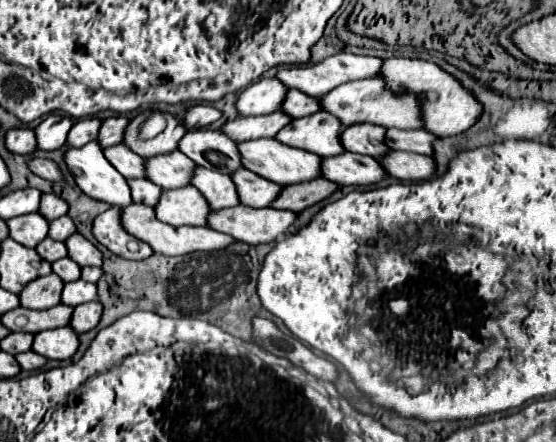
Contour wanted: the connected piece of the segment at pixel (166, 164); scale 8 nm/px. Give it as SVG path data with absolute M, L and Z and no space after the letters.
M179 150L145 160L145 178L165 190L187 186L193 176L193 170L195 162Z

